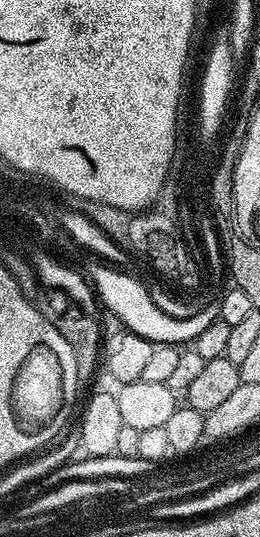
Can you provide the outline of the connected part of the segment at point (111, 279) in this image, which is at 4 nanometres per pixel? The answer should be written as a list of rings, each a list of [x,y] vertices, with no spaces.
[[[104,264],[92,265],[89,270],[86,270],[86,276],[99,303],[101,305],[103,303],[103,307],[107,311],[114,313],[127,331],[136,333],[139,337],[146,338],[153,345],[175,344],[182,346],[185,345],[183,344],[184,342],[191,343],[208,326],[219,319],[219,303],[214,300],[192,316],[186,318],[172,317],[156,304],[147,288],[140,281]]]

